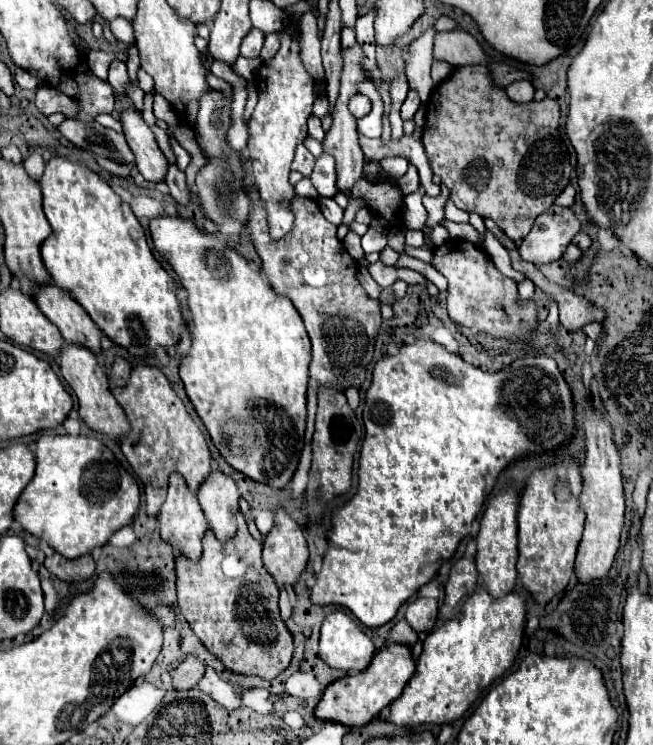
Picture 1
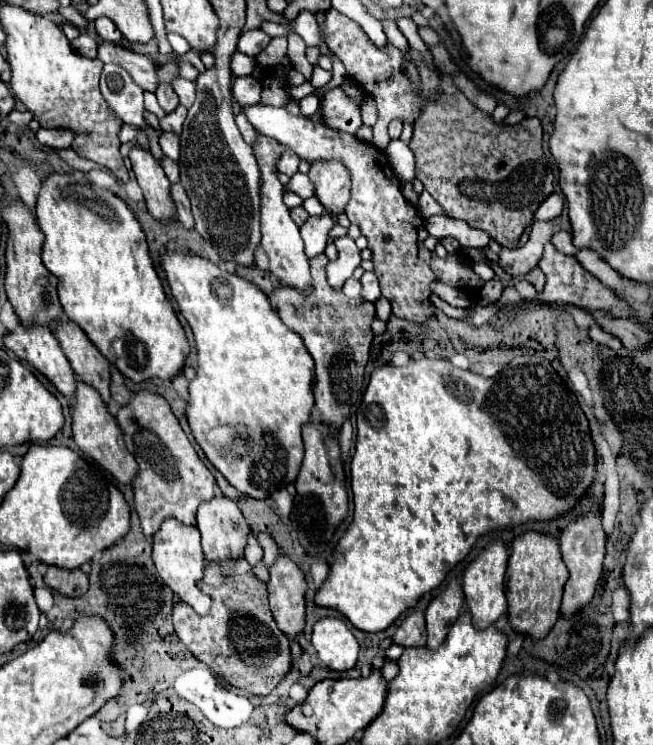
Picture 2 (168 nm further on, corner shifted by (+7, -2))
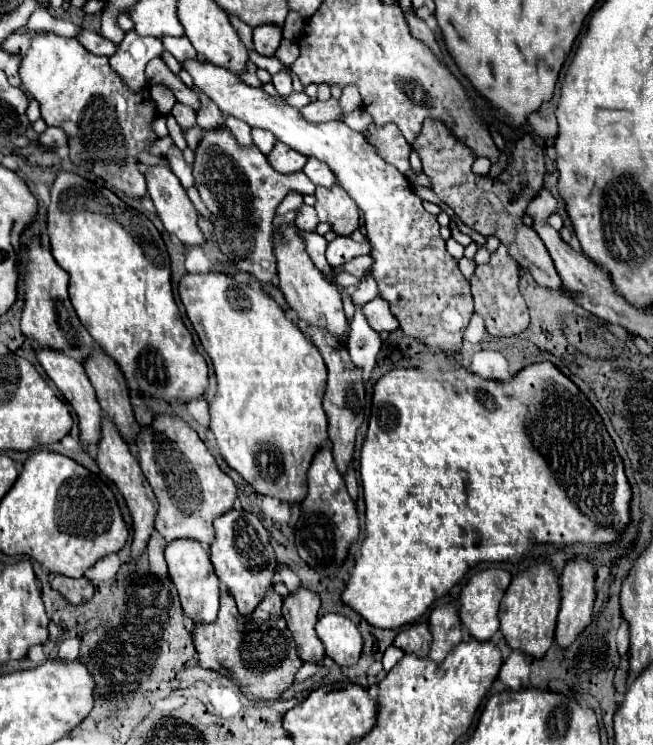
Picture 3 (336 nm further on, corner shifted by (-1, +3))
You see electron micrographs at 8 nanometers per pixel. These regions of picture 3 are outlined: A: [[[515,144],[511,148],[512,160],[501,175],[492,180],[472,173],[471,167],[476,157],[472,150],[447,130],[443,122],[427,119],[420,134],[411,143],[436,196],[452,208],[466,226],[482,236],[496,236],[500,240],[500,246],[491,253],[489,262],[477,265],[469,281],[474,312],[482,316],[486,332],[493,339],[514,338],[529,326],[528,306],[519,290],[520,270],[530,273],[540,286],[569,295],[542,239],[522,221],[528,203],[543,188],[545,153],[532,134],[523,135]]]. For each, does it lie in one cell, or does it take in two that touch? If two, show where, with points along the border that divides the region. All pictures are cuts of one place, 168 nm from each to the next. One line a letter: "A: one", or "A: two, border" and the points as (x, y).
A: two, border (500, 243), (511, 256), (521, 269)

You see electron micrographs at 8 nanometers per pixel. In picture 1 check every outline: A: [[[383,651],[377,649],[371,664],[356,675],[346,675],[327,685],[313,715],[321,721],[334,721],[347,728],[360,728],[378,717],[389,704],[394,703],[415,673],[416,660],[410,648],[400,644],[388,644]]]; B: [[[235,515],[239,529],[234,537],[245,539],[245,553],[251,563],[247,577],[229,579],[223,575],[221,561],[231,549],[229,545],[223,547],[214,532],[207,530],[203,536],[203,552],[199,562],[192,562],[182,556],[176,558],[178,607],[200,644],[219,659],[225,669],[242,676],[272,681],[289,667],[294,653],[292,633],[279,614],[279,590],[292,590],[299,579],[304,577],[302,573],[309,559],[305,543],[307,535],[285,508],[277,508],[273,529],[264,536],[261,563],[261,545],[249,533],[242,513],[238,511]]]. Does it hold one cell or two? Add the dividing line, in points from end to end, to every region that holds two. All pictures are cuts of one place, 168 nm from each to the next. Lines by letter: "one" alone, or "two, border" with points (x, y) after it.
A: one
B: two, border (263, 563), (263, 567), (270, 574), (279, 589)

